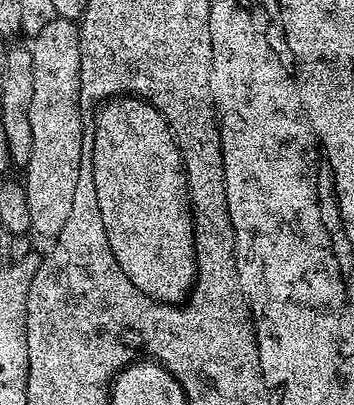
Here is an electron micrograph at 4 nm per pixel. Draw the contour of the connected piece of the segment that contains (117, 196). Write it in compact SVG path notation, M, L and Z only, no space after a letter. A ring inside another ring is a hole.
M116 96L100 105L97 110L99 119L93 123L95 139L93 140L93 182L97 188L97 206L101 208L101 220L105 224L105 232L109 240L108 249L113 252L115 265L120 266L125 276L142 294L147 294L159 304L179 304L192 293L195 276L201 268L195 263L195 220L191 208L191 195L187 184L185 155L179 148L177 135L171 123L163 117L163 113L148 99L142 96Z

